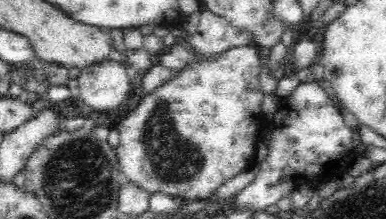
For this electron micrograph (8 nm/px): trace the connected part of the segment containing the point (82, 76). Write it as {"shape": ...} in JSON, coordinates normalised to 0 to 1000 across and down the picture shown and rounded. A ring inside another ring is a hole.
{"shape":[[[306,265],[218,311],[205,338],[197,425],[207,457],[254,511],[301,502],[337,438],[329,306]]]}

